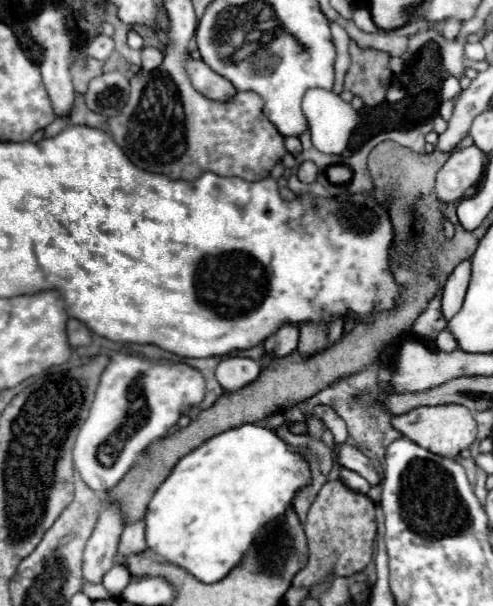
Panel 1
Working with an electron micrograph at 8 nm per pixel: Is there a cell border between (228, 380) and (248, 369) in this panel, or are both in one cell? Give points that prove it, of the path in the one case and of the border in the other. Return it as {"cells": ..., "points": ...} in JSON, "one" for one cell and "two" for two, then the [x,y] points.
{"cells":"one","points":[[245,376]]}

